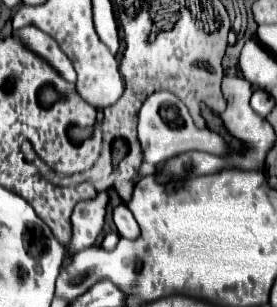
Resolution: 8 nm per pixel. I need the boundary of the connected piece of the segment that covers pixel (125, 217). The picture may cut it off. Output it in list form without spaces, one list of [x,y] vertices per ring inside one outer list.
[[[119,204],[113,208],[113,222],[115,222],[115,226],[123,238],[131,238],[131,240],[137,238],[137,234],[139,234],[137,220],[125,204]]]

